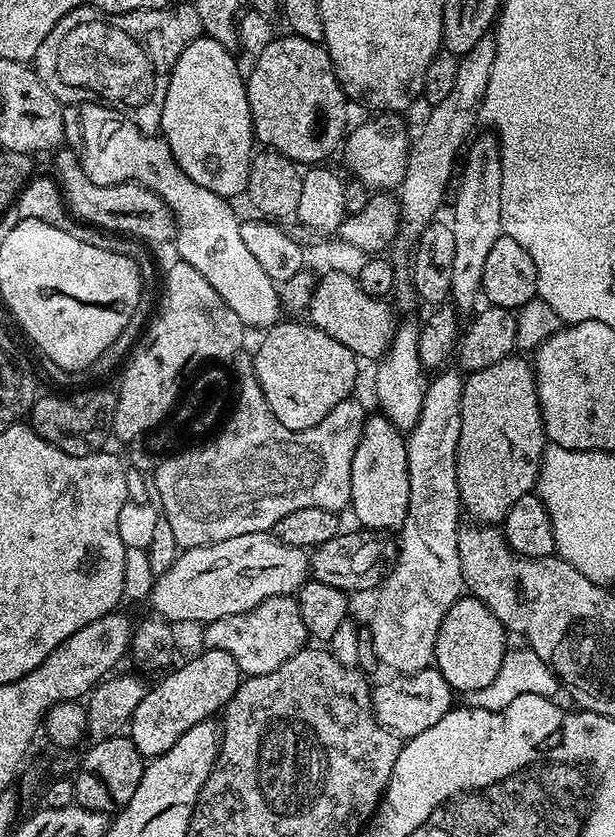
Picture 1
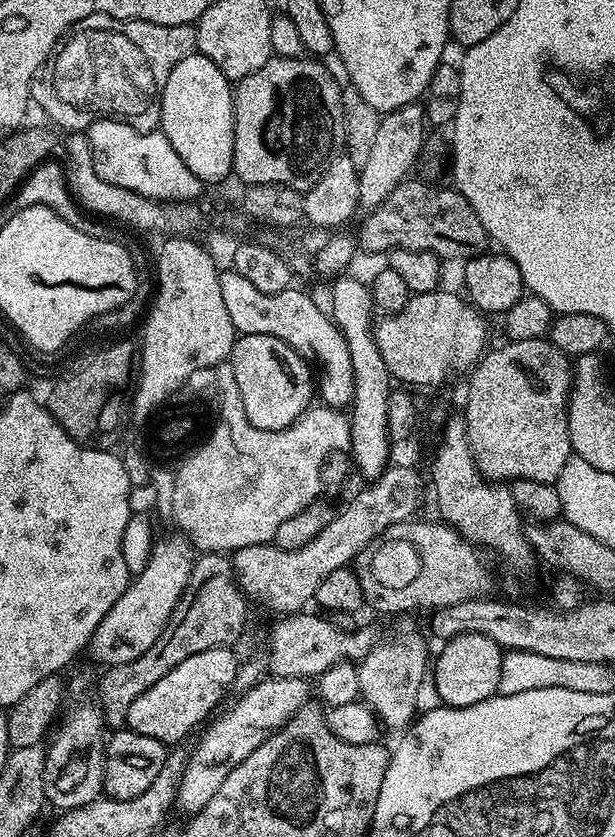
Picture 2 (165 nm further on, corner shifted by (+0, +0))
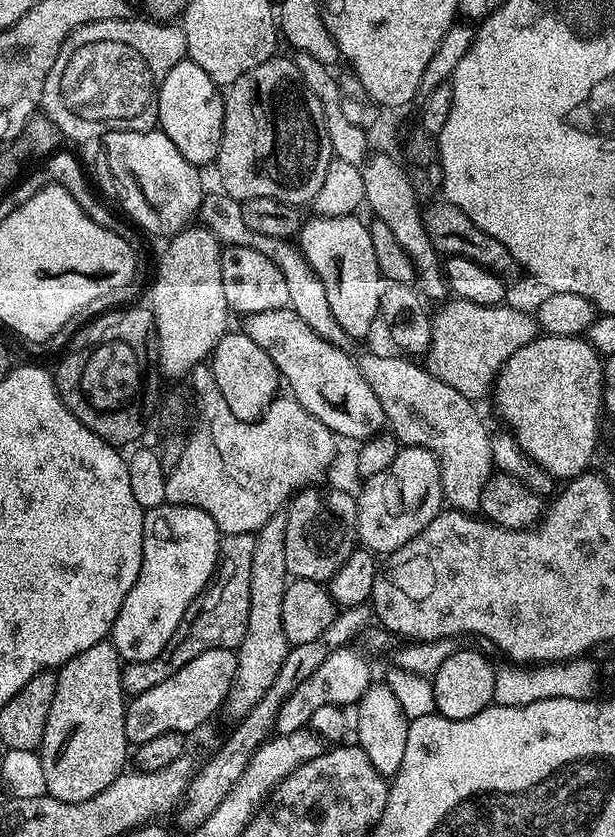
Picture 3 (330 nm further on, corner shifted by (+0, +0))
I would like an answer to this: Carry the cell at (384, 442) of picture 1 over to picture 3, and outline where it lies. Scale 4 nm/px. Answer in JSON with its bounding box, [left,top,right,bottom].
[298,214,386,338]

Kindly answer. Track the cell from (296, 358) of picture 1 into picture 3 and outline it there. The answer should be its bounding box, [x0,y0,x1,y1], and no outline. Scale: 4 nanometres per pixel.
[210,330,282,420]

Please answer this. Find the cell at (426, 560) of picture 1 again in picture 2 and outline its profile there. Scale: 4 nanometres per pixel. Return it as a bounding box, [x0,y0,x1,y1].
[356,632,429,730]

